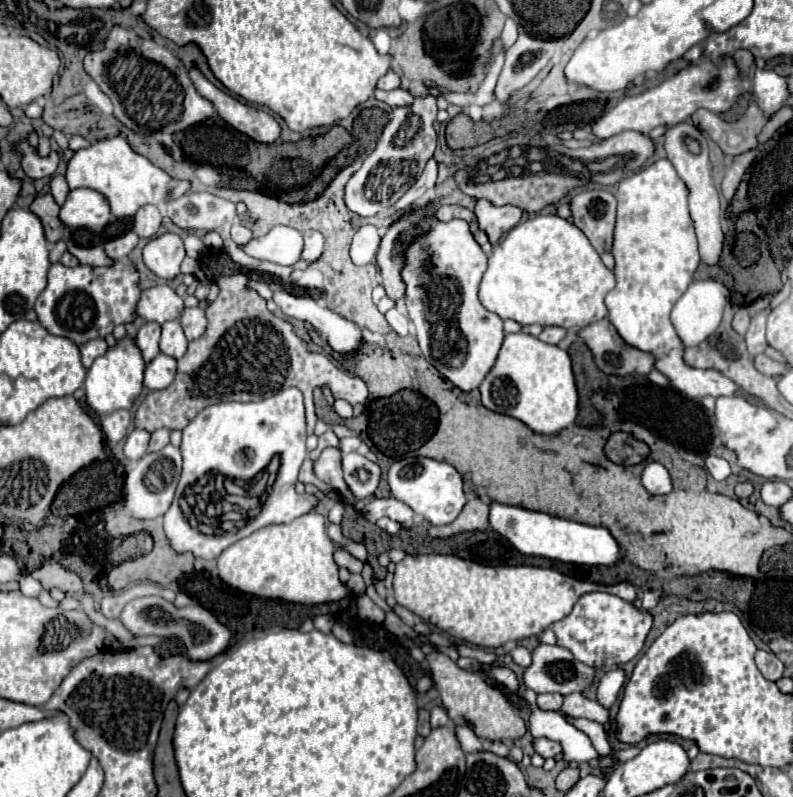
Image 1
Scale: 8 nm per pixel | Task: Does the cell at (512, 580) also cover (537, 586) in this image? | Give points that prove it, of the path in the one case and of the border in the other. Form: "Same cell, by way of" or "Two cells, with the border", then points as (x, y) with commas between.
Same cell, by way of (529, 577)

